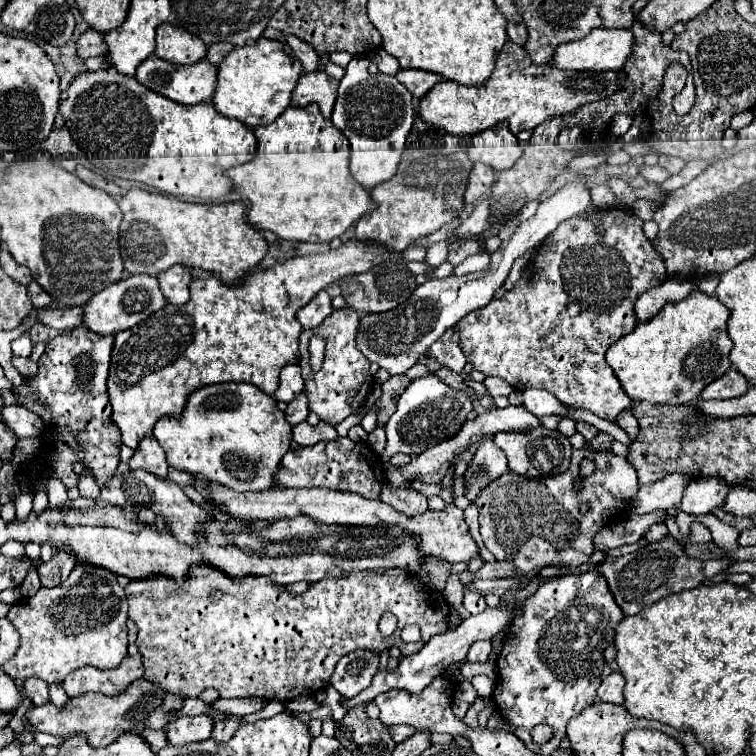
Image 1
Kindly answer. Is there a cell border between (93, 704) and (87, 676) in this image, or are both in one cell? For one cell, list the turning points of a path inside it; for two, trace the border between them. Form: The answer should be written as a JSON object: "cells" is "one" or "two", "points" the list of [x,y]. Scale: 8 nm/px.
{"cells":"two","points":[[68,697],[76,697],[80,694],[92,692],[106,696],[117,696],[127,691],[132,684],[144,680]]}

